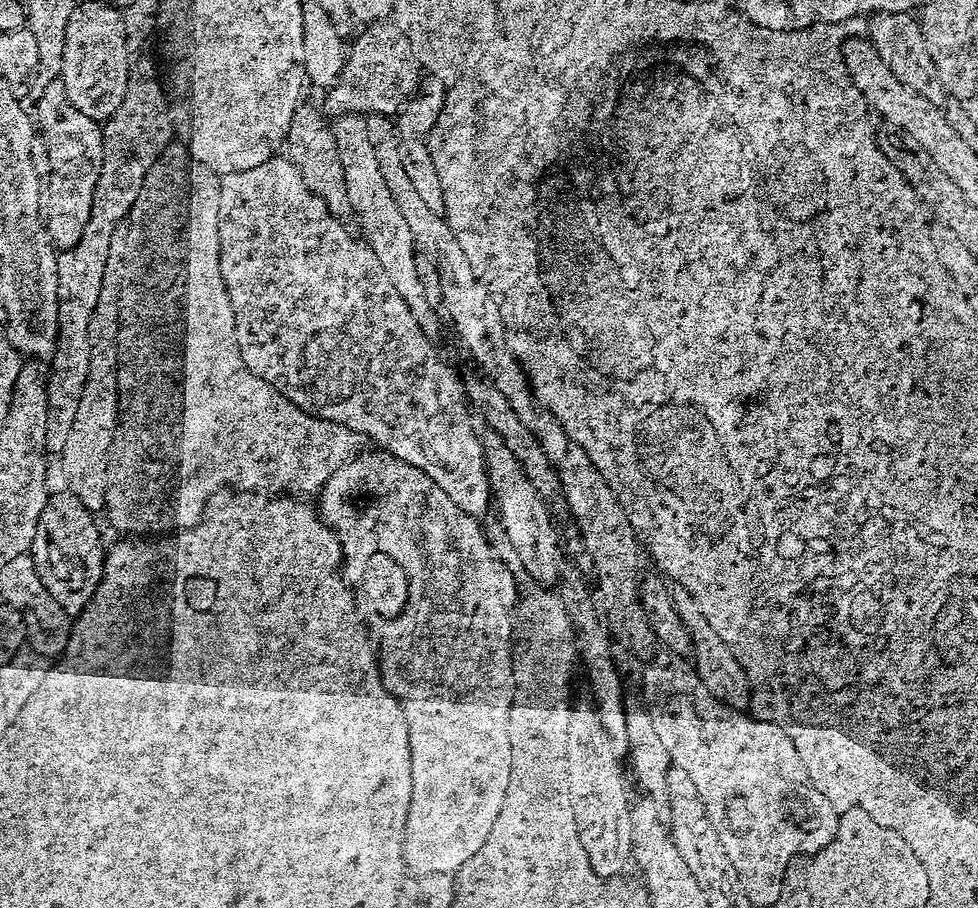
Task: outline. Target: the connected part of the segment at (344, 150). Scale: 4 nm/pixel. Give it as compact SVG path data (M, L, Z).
M337 116L334 120L334 131L336 149L346 178L348 202L354 216L356 212L357 218L360 219L360 228L364 231L363 239L383 261L390 282L394 282L394 290L398 290L402 302L410 306L410 314L414 314L414 322L418 322L422 334L426 334L433 342L439 341L442 316L426 302L417 271L418 245L410 234L410 226L406 226L406 218L402 218L402 210L398 210L398 205L394 202L394 194L390 194L390 189L386 186L386 178L382 178L382 169L378 166L378 157L374 154L364 116Z

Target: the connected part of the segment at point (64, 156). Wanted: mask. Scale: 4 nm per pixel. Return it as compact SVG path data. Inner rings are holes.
M63 87L45 88L38 104L48 143L48 168L52 171L46 176L46 227L57 249L69 250L78 246L90 222L94 192L104 165L104 133L97 121L86 118L72 105Z

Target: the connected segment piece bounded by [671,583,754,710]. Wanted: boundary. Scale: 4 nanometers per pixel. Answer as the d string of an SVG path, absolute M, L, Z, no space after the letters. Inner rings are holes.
M673 583L671 590L674 598L674 610L678 610L678 618L682 618L682 626L686 626L686 634L690 636L692 643L690 660L698 678L702 678L702 686L706 686L706 690L710 690L710 694L714 694L714 698L718 698L718 702L731 708L747 709L747 704L749 707L753 703L754 697L752 683L748 681L748 675L742 662L738 662L738 658L734 658L734 650L730 646L726 646L726 642L722 642L722 637L715 632L714 626L710 626L710 621L706 619L706 614L702 614L698 602L694 602L690 590L686 590L678 583Z

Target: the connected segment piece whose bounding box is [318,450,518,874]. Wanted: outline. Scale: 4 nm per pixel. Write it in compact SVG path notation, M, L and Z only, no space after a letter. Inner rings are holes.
M371 450L365 456L360 456L357 460L352 460L349 464L341 463L337 467L336 473L325 482L324 487L318 493L318 515L340 540L340 549L344 555L342 565L342 575L344 580L352 590L353 596L356 598L356 612L360 615L364 622L364 627L367 628L369 637L375 647L378 663L380 666L380 677L386 686L386 690L398 703L402 706L402 714L406 718L406 726L410 734L410 770L412 771L412 797L410 798L410 810L406 818L406 830L404 831L404 863L409 869L412 868L416 874L425 872L433 872L434 874L451 872L457 873L465 861L469 861L481 850L482 844L486 842L486 838L490 835L492 828L492 820L495 819L499 812L500 804L504 795L505 784L507 784L509 765L510 765L510 710L512 709L512 699L516 693L516 672L512 668L512 611L514 613L518 608L518 581L513 576L509 567L502 561L493 549L493 545L484 538L483 532L480 530L481 521L475 516L466 514L462 510L458 510L458 506L454 506L454 502L450 502L450 498L442 490L442 486L438 486L438 482L434 482L434 478L427 476L422 470L418 470L414 466L410 466L406 462L399 460L397 456L390 455L389 452L383 450ZM382 530L390 530L390 532L400 532L402 534L410 534L412 530L412 540L416 540L416 550L418 554L422 554L422 546L424 546L424 554L432 554L432 570L424 572L432 572L428 580L428 592L424 592L422 604L418 598L408 600L408 604L412 606L412 612L408 612L408 634L400 634L400 626L398 620L384 620L374 606L368 600L366 594L366 574L368 568L372 564L372 558L376 554L380 554L378 550L382 548Z

